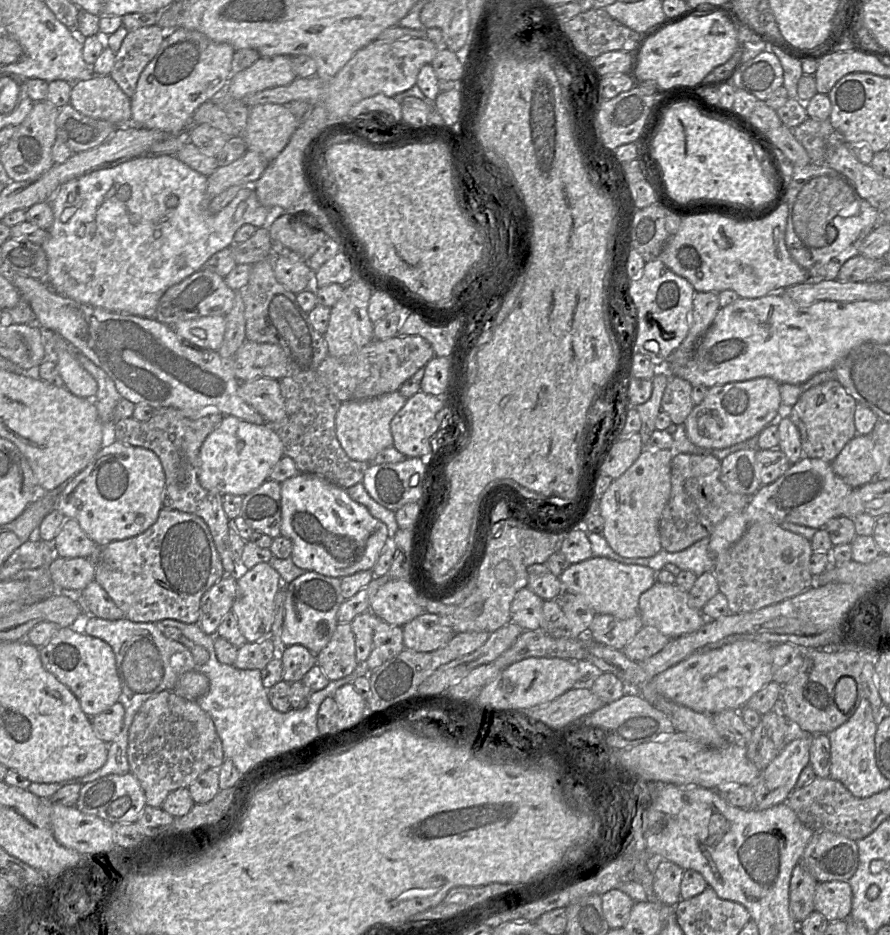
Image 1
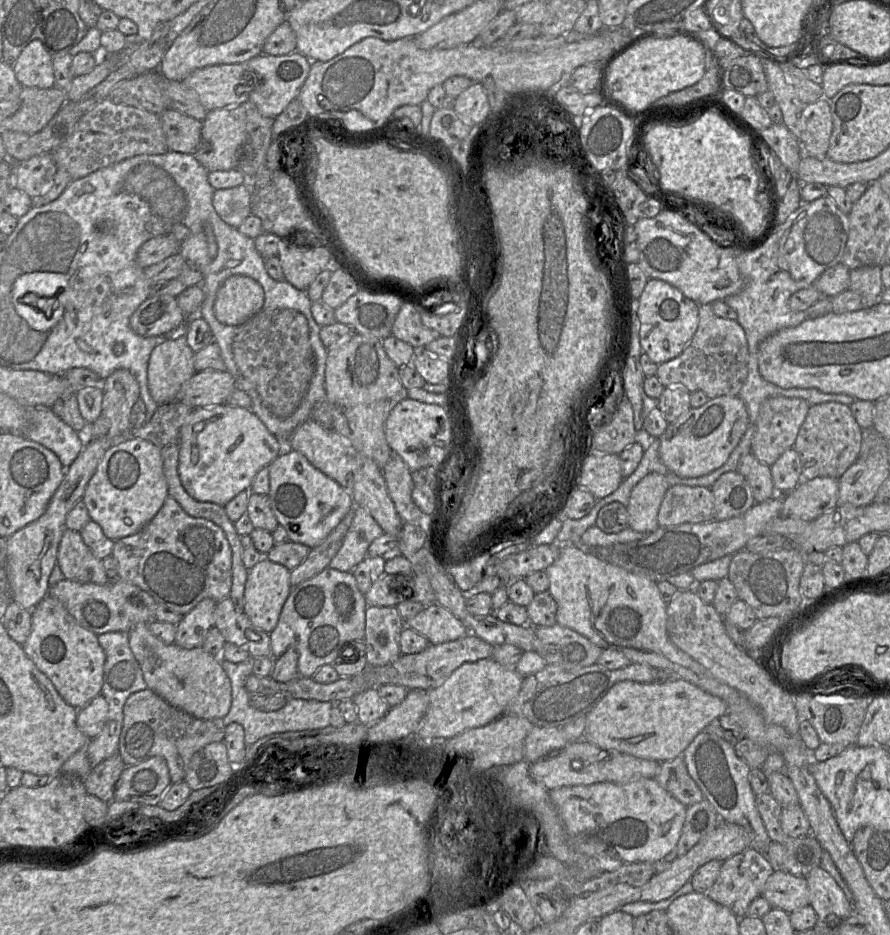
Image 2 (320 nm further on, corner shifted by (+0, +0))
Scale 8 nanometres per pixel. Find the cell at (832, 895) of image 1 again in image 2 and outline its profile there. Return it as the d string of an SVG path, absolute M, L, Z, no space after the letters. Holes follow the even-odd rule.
M775 869L767 880L761 896L772 908L791 914L810 904L810 893L805 877L796 876L782 869Z

